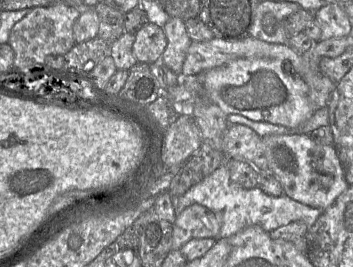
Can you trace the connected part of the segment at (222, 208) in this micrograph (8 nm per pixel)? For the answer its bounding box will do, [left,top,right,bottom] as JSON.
[172,163,323,238]

